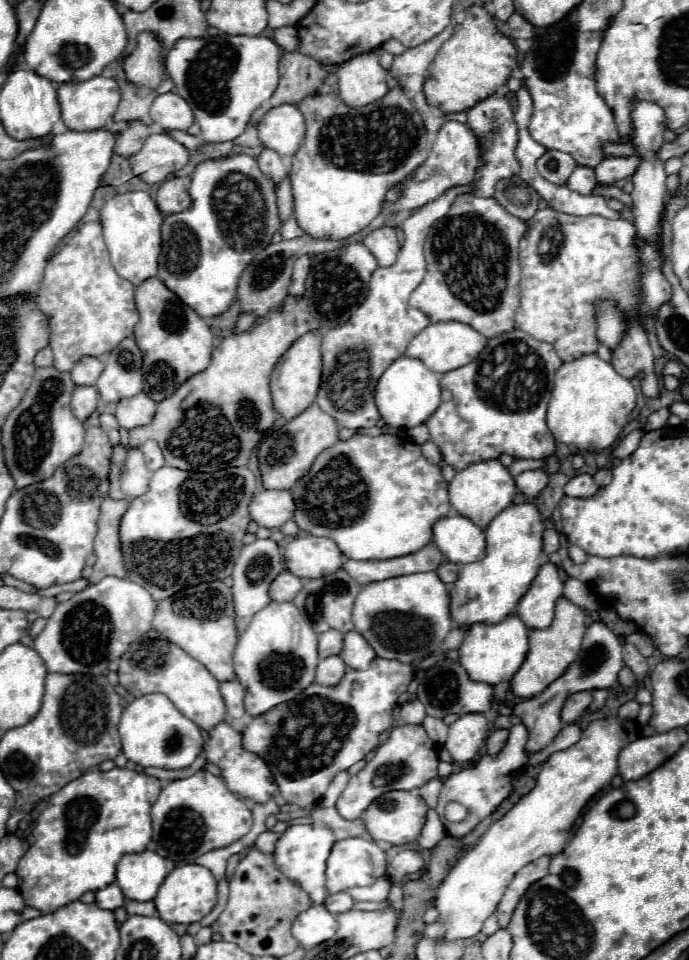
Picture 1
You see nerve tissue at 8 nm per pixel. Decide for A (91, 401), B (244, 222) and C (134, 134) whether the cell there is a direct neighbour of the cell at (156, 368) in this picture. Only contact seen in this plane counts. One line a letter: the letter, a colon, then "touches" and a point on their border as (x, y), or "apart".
A: apart
B: touches (178, 296)
C: apart

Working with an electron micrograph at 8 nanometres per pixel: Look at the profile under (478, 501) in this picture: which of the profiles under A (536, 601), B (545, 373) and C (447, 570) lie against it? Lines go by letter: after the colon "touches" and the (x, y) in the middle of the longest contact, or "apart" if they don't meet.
A: apart
B: touches (476, 462)
C: apart

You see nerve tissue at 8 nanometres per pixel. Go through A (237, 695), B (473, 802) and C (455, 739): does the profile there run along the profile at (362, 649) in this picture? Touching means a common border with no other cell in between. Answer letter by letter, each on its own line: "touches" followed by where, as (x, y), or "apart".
A: apart
B: apart
C: apart

